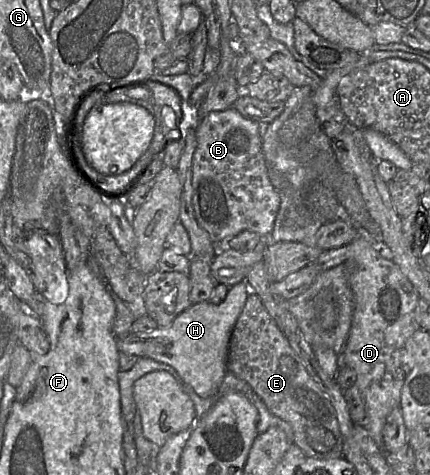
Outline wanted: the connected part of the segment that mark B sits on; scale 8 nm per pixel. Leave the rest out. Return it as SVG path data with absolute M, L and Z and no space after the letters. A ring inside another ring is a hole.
M229 108L220 112L210 112L209 114L204 115L199 123L196 129L196 138L197 147L193 154L192 162L192 204L194 215L199 226L208 233L214 244L224 245L226 240L242 231L255 232L261 238L269 237L274 229L275 220L281 205L281 194L275 189L268 177L266 160L263 153L262 138L260 134L260 123L245 118L234 108Z

